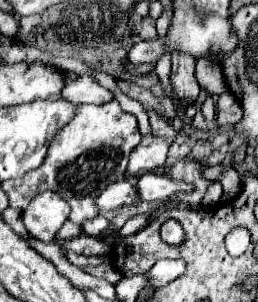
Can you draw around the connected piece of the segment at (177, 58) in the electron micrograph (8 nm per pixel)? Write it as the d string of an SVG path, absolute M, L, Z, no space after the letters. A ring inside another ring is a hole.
M179 50L173 52L171 86L177 96L189 98L189 100L195 100L201 90L195 80L195 60L189 54L179 54Z

